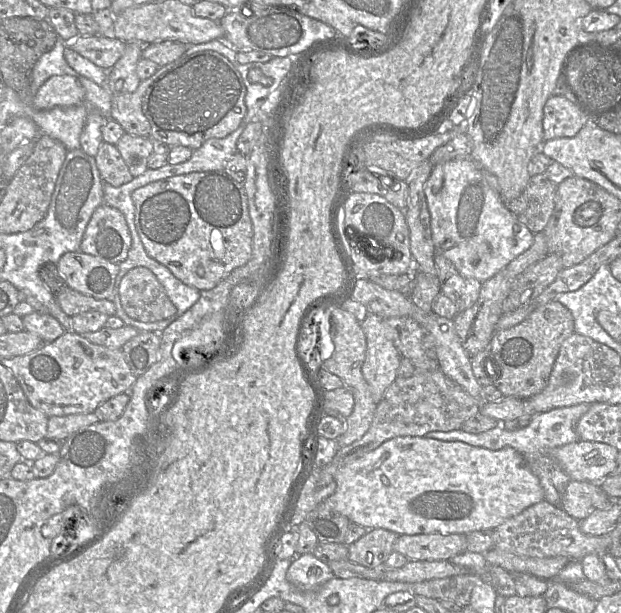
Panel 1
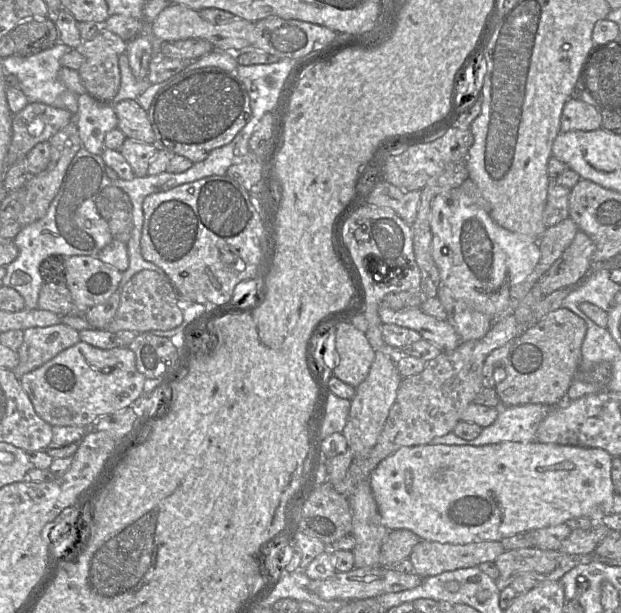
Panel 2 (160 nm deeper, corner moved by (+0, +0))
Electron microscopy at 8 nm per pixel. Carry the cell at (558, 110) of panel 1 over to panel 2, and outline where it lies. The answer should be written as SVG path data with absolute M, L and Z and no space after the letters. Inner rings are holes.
M570 98L564 105L560 131L594 131L602 128L600 109L581 100Z

